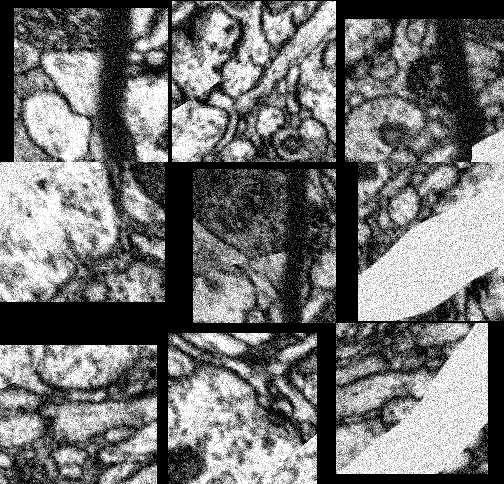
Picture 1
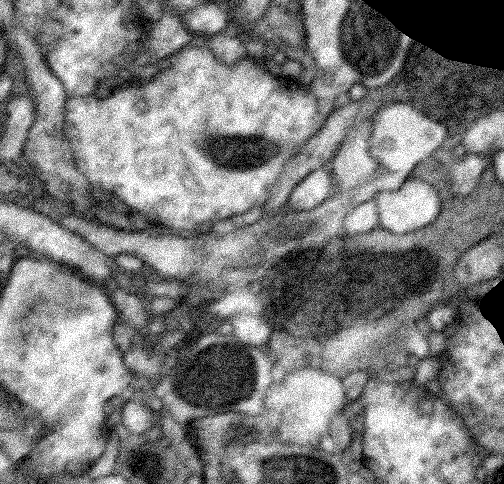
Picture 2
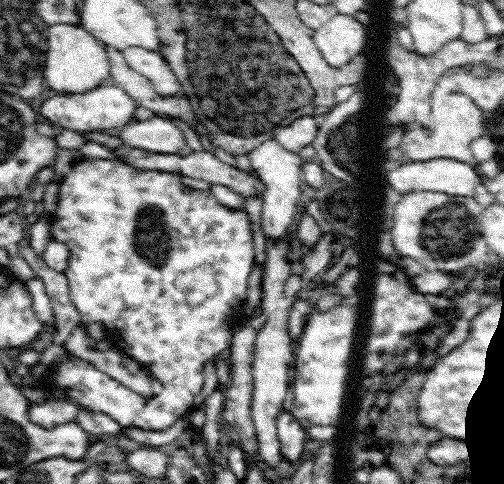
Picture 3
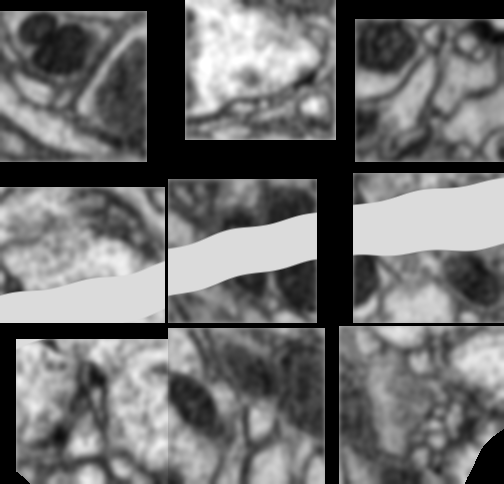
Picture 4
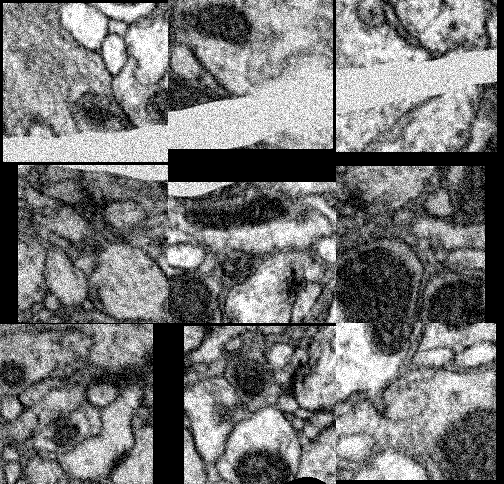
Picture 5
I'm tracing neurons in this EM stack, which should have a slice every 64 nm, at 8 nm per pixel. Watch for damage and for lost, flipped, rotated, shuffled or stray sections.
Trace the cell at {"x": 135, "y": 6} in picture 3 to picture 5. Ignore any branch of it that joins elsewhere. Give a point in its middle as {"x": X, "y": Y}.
{"x": 89, "y": 27}

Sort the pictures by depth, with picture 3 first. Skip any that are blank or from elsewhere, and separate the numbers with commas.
3, 1, 2, 4, 5

